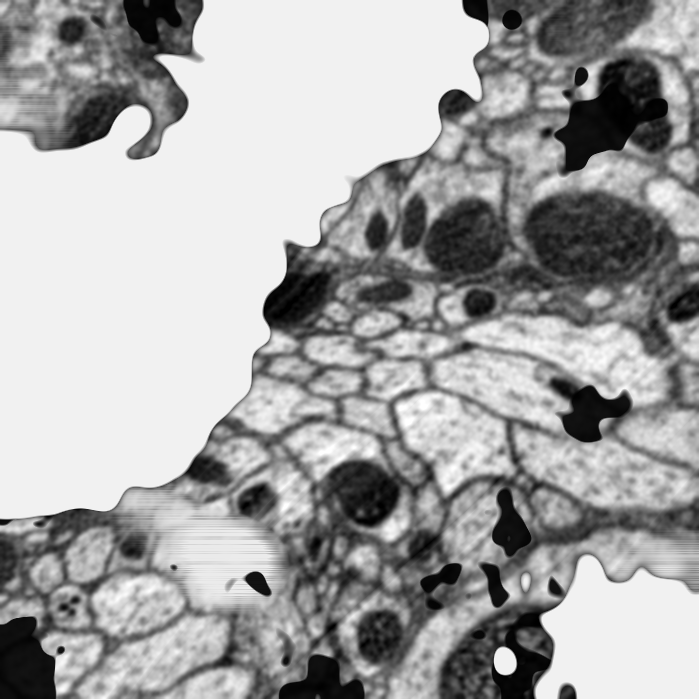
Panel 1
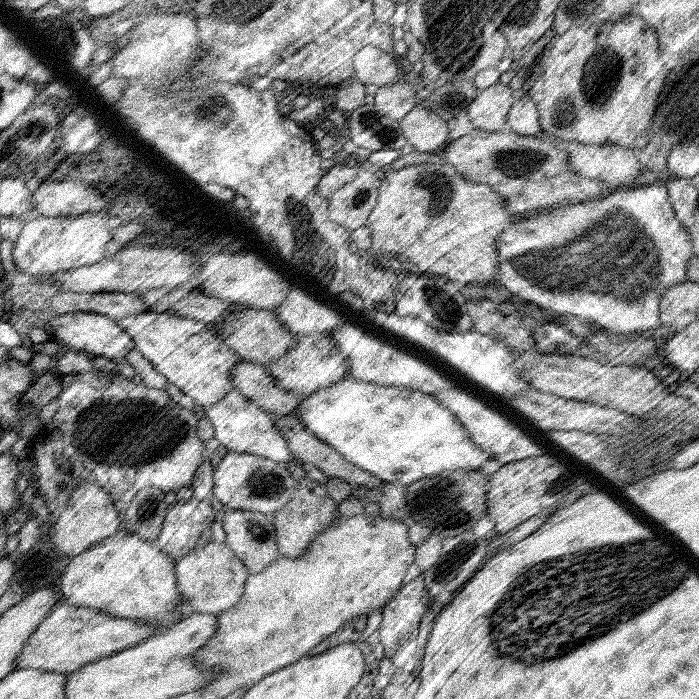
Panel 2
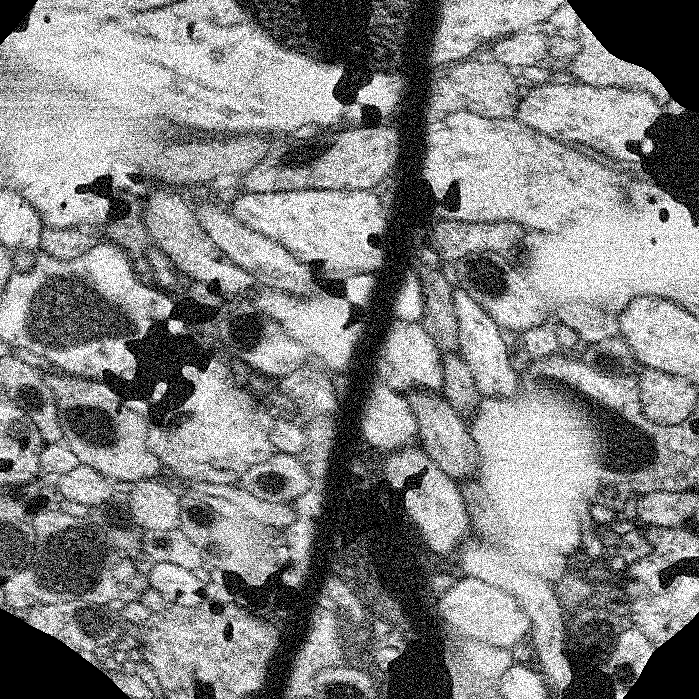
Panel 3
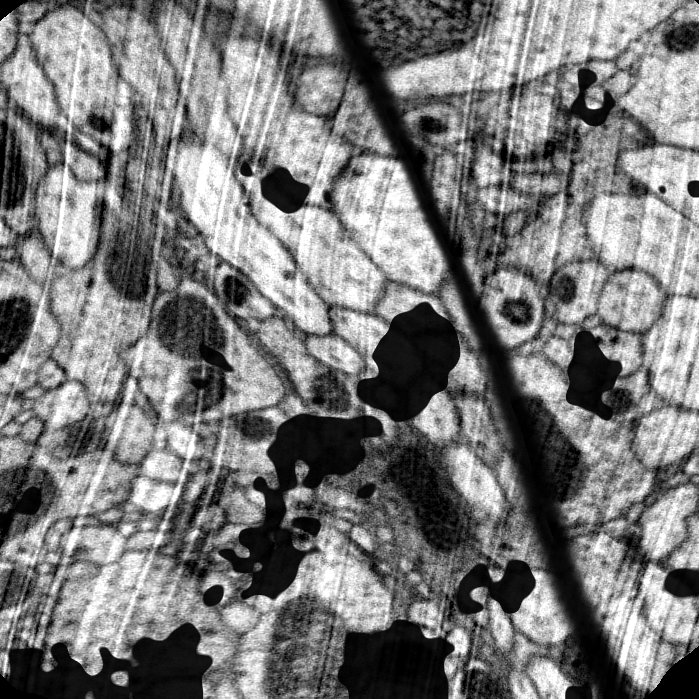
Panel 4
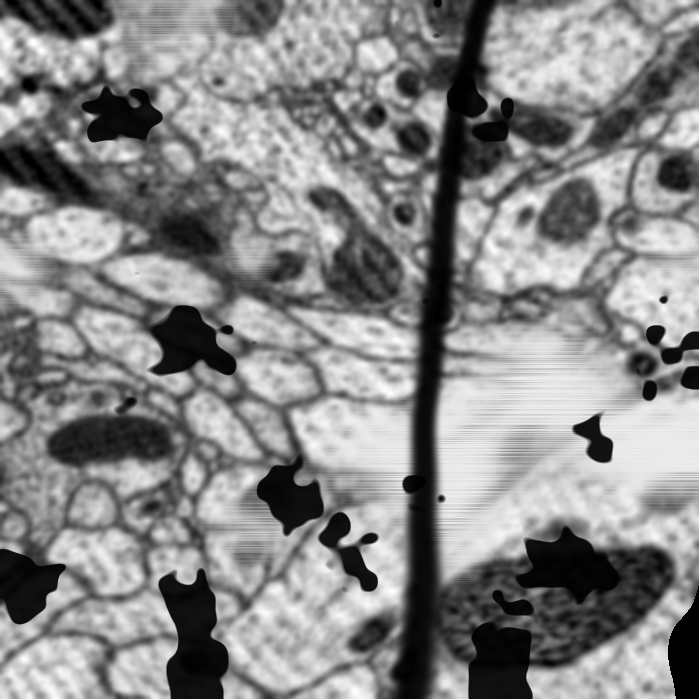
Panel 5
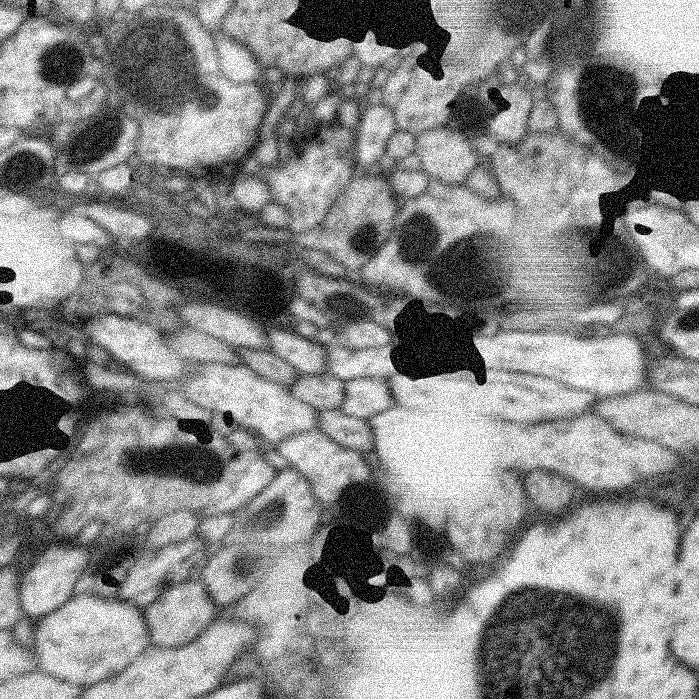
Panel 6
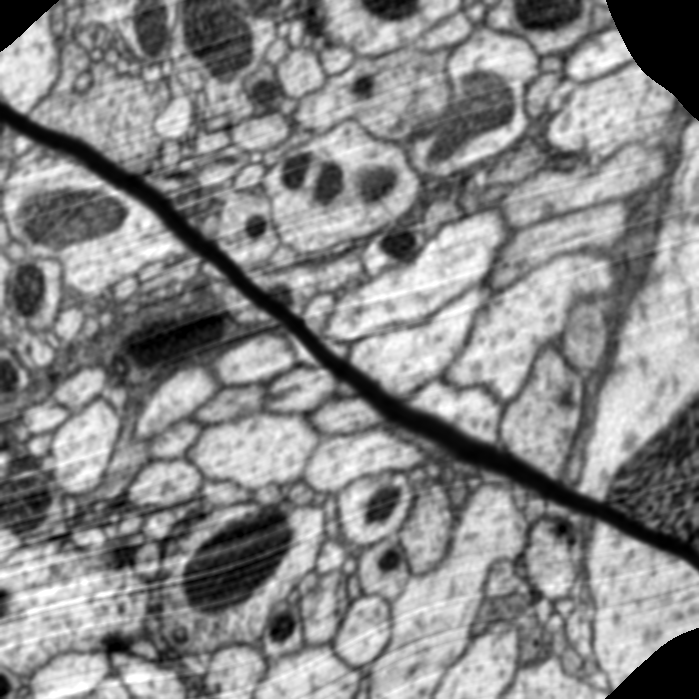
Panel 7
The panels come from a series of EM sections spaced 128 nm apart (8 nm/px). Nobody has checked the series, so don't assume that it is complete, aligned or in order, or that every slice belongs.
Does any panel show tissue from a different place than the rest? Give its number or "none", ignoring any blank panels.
none

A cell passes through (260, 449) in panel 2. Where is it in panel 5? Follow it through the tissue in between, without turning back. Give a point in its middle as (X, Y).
(206, 414)

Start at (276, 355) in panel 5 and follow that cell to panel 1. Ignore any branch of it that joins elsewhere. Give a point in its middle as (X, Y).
(391, 378)

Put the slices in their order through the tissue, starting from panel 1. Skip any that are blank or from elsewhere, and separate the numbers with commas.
1, 6, 4, 7, 2, 3, 5

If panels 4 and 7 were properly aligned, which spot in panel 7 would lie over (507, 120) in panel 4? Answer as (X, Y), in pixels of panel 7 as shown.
(559, 543)

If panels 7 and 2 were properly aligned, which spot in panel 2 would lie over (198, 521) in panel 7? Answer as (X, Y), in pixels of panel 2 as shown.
(123, 380)

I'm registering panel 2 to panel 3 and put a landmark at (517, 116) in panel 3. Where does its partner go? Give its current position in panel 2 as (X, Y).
(365, 634)

